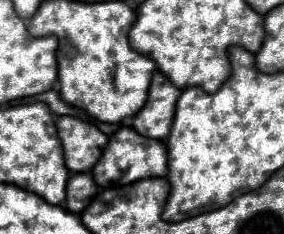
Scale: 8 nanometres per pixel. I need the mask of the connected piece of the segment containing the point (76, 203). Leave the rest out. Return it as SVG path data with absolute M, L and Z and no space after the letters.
M72 174L66 186L66 208L74 214L80 214L88 202L96 196L98 186L92 182L92 174Z

